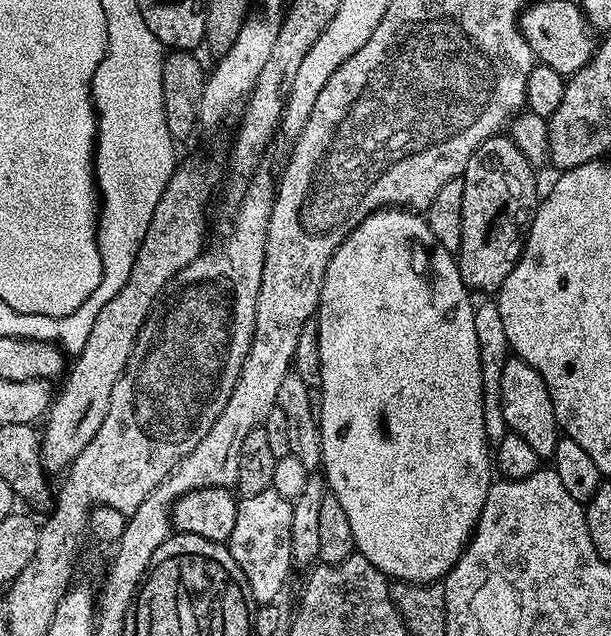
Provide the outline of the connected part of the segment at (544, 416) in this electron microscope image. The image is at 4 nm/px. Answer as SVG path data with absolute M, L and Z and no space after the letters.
M508 357L505 368L501 368L501 408L505 412L505 424L510 433L525 439L541 460L554 459L561 431L553 412L549 388L545 388L545 380L541 380L537 368L525 364L525 360L520 358Z

